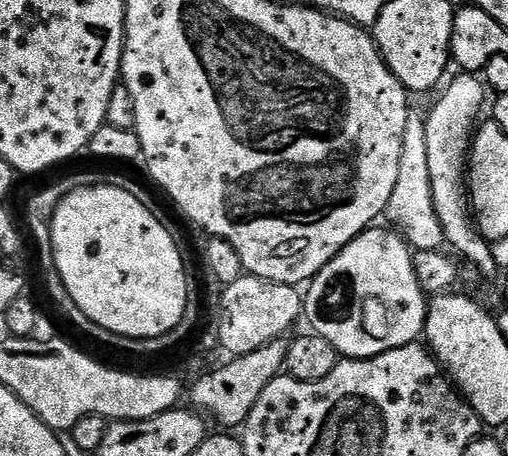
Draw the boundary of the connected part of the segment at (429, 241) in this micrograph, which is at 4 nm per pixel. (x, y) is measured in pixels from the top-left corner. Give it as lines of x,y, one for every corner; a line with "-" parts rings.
417,112
410,113
407,132
403,136
403,156
399,156
399,180
395,180
395,192
385,209
388,225
395,228
414,251
441,250
446,245
443,228
435,214
431,194
431,179
427,166
427,132
425,118

